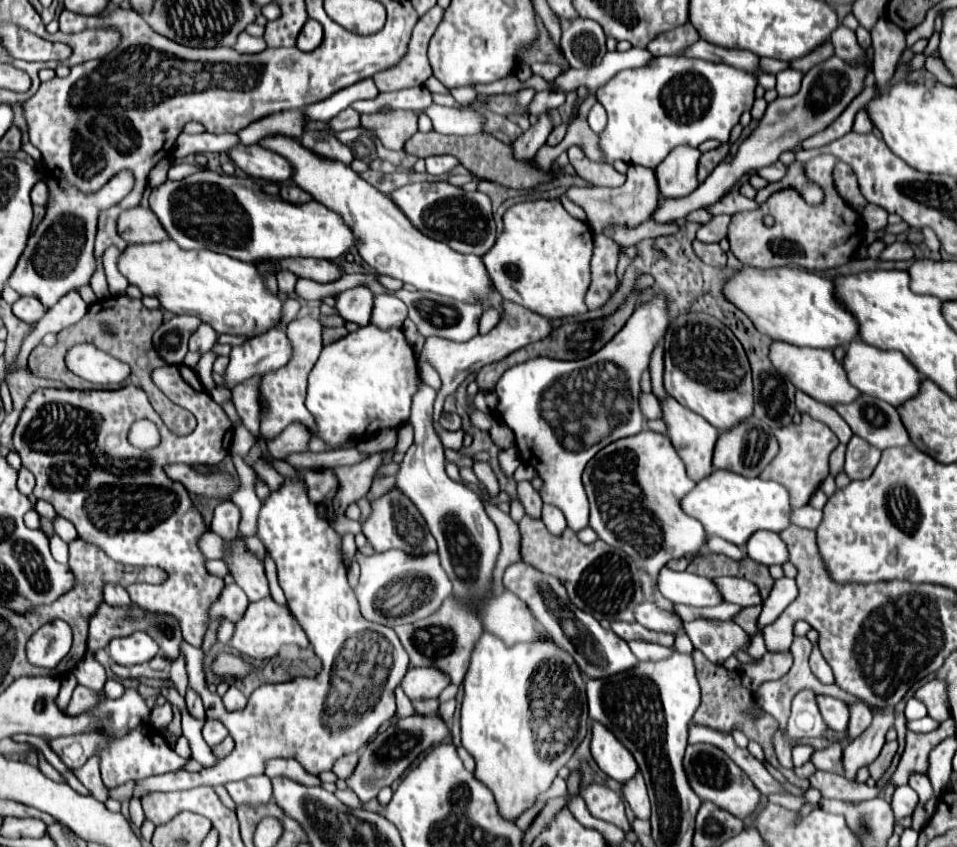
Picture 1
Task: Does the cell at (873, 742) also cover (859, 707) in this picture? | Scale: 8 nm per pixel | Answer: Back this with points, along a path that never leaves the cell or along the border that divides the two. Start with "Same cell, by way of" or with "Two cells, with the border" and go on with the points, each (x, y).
Two cells, with the border (848, 741), (855, 740), (855, 738), (858, 738), (871, 725), (873, 719), (872, 710)

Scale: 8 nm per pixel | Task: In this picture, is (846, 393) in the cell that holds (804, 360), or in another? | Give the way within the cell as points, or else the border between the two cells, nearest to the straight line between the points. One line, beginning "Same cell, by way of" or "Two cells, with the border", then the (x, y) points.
Same cell, by way of (824, 375)

